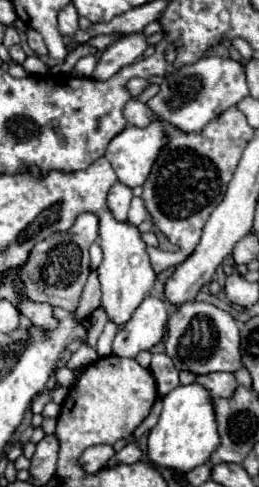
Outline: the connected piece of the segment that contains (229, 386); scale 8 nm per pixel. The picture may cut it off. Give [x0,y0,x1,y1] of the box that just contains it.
[180,372,238,398]

